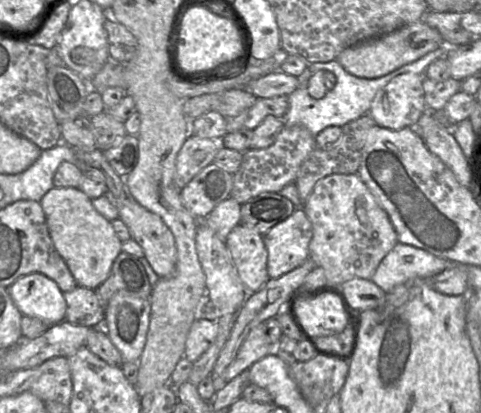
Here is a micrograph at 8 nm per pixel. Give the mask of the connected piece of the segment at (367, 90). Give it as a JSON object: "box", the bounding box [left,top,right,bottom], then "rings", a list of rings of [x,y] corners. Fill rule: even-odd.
{"box":[283,45,450,137],"rings":[[[446,45],[441,46],[438,49],[427,53],[423,57],[405,64],[384,76],[372,79],[360,78],[348,73],[336,59],[328,62],[310,63],[308,64],[308,68],[298,76],[298,87],[287,96],[289,106],[286,115],[283,118],[284,123],[286,126],[296,124],[303,125],[314,137],[328,126],[342,127],[346,123],[368,113],[371,102],[377,91],[383,88],[392,78],[403,73],[424,74],[431,62],[442,57],[448,58],[449,48],[450,47]],[[316,70],[330,71],[336,78],[334,87],[327,91],[325,96],[321,99],[312,98],[307,90],[308,79],[310,78],[311,73]]]}

